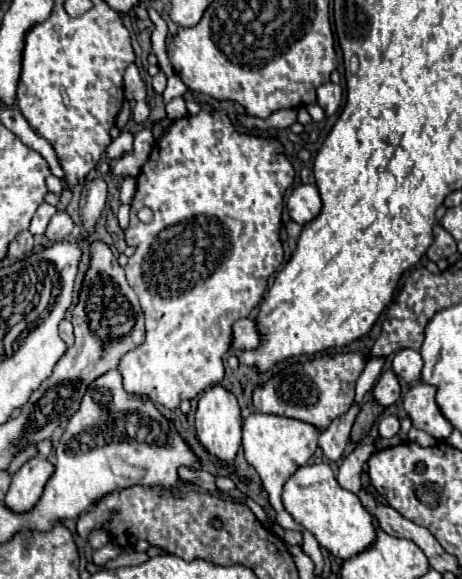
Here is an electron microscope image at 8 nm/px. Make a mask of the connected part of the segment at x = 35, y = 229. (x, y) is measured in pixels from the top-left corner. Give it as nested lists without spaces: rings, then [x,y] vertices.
[[[41,204],[39,208],[37,208],[37,212],[35,212],[35,216],[33,216],[33,220],[31,220],[31,226],[29,226],[29,232],[31,234],[45,234],[45,228],[47,228],[47,224],[49,224],[49,220],[51,220],[51,216],[57,212],[57,208],[55,206],[51,206],[51,204]]]

